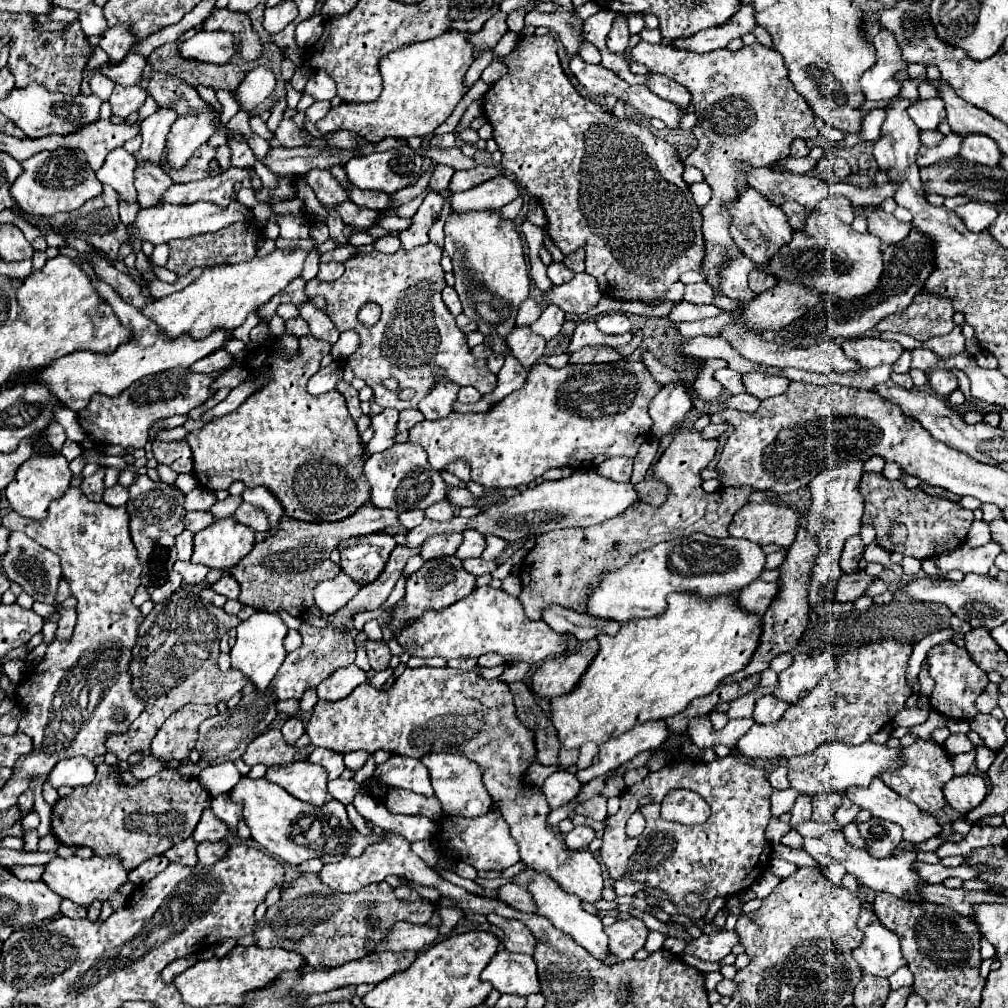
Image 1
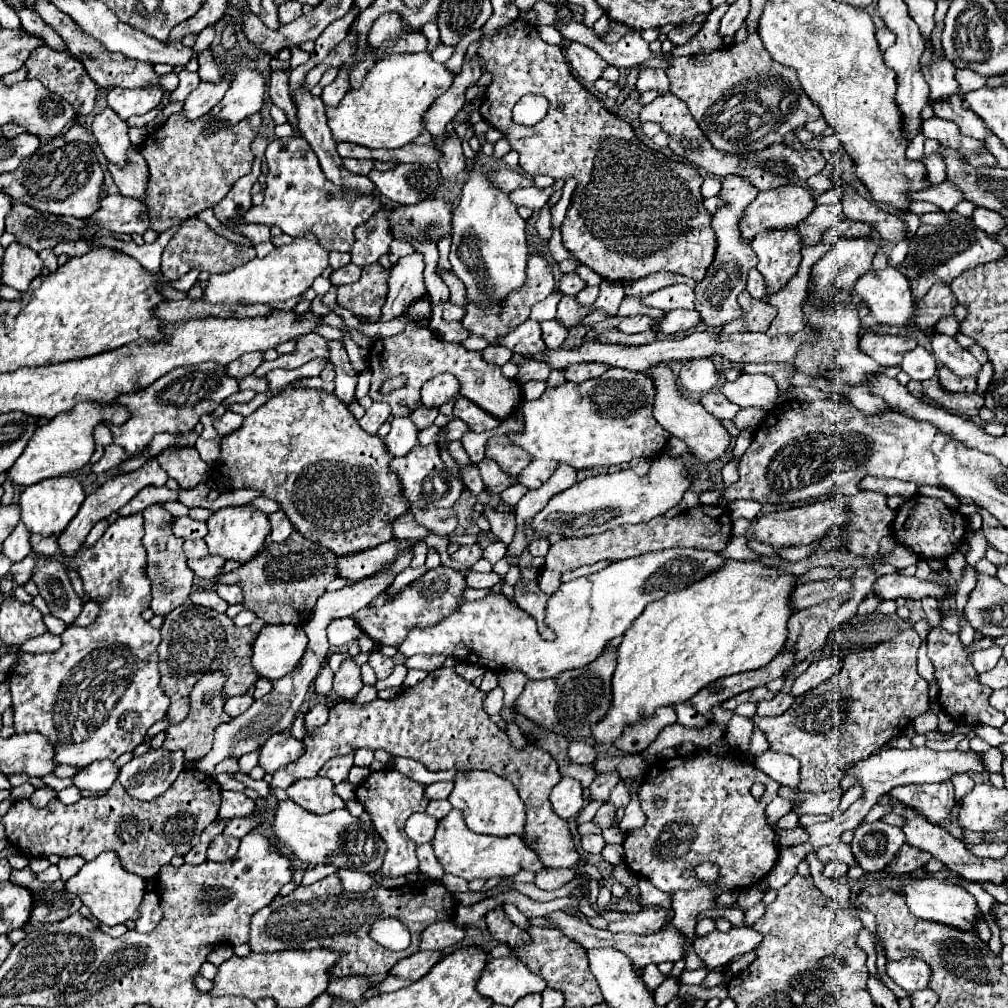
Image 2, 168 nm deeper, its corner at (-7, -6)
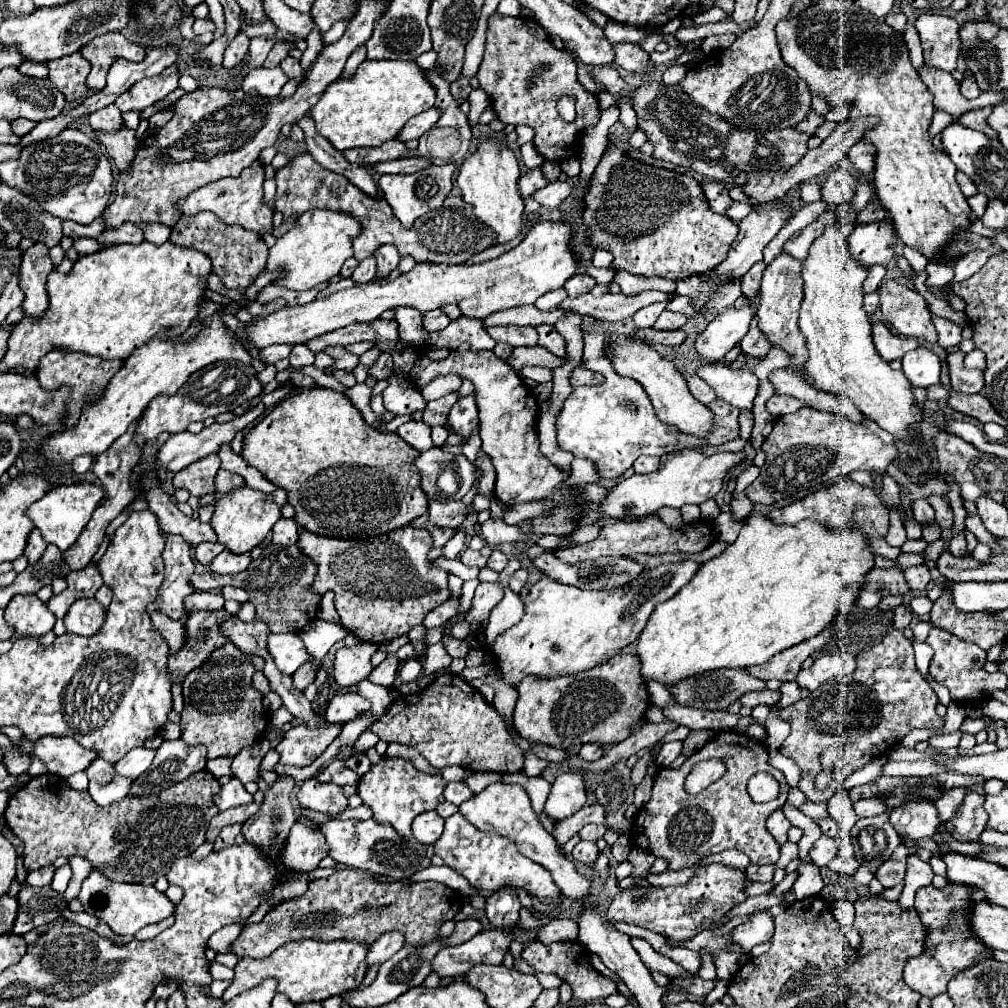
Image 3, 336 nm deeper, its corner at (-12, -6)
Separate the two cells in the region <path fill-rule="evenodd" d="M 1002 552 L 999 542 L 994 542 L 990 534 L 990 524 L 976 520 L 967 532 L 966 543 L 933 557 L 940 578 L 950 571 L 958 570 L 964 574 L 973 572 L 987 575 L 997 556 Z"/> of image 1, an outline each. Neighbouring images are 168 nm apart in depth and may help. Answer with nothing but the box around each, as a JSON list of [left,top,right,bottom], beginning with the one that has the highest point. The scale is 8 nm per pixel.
[[966,520,992,549],[933,540,1002,578]]

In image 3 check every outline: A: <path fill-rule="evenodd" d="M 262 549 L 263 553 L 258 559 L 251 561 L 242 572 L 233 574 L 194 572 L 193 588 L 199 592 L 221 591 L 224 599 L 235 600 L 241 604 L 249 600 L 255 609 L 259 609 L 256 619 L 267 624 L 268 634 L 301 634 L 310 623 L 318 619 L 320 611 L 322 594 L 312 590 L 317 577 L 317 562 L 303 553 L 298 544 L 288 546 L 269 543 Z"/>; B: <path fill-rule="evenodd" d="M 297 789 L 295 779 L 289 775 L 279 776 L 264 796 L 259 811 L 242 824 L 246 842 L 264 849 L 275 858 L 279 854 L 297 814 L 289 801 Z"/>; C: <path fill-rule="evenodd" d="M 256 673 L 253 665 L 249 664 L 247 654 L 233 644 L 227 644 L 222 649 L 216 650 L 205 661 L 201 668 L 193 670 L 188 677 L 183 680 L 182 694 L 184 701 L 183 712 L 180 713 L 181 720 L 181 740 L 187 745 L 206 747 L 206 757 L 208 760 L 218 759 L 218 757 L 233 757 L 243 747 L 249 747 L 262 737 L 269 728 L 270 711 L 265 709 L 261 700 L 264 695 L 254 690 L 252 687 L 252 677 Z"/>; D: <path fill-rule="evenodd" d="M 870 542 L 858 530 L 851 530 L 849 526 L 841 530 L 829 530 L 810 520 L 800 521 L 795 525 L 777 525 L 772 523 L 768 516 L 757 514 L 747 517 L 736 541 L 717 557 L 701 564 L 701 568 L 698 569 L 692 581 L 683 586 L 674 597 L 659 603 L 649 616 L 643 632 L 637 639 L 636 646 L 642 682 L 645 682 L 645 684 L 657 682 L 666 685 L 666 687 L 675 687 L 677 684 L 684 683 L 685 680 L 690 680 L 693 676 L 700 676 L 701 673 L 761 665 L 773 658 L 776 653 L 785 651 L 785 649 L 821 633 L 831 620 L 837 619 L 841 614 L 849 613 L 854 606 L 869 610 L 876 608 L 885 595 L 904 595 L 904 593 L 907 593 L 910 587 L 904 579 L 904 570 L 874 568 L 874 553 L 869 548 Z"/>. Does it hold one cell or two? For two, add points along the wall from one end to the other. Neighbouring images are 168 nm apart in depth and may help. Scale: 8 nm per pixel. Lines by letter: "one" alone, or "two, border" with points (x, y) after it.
A: two, border (221, 590), (226, 585), (239, 586), (247, 593), (248, 599)
B: one
C: one
D: two, border (873, 568), (863, 577), (853, 603), (854, 605)

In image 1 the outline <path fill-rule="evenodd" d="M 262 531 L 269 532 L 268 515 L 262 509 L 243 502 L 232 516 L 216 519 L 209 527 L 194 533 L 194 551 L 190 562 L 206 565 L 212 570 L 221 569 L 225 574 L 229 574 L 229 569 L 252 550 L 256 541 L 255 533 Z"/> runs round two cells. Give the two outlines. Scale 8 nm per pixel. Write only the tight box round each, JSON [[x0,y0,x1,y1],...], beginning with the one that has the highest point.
[[232,502,269,533],[190,516,255,574]]

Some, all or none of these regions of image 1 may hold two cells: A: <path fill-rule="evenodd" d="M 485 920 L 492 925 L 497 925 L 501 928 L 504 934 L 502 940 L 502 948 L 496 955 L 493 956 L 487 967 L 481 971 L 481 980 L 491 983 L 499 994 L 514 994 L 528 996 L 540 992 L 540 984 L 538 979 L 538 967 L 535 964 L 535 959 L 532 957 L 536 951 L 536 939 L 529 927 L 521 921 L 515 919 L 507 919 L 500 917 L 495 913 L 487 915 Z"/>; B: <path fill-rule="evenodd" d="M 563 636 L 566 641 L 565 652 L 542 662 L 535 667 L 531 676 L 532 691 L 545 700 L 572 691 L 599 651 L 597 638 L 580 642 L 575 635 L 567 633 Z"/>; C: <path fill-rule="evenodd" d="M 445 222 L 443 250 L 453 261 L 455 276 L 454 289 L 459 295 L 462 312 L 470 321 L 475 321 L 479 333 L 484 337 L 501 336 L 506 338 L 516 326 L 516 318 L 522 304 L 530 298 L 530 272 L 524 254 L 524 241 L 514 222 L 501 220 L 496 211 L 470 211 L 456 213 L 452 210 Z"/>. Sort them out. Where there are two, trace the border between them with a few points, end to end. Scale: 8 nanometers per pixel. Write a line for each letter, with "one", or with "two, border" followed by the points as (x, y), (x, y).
A: two, border (502, 947), (511, 952), (520, 952), (531, 956)
B: one
C: one

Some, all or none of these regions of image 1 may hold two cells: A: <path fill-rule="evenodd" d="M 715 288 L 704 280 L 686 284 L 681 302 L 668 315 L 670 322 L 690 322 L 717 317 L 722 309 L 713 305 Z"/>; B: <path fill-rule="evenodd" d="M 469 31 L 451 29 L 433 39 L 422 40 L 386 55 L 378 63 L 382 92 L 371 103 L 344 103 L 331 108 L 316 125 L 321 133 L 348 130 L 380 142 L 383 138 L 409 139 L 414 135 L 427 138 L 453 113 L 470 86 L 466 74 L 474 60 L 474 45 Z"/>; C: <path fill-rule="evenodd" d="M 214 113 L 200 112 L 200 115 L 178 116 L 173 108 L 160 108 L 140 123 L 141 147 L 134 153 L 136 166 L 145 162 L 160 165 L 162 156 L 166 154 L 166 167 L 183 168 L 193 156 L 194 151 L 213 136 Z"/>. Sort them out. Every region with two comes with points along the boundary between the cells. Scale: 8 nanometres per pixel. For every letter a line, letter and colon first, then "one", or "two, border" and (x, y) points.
A: two, border (682, 300), (693, 303), (712, 304)
B: one
C: two, border (177, 115), (168, 128), (164, 141), (165, 152)

